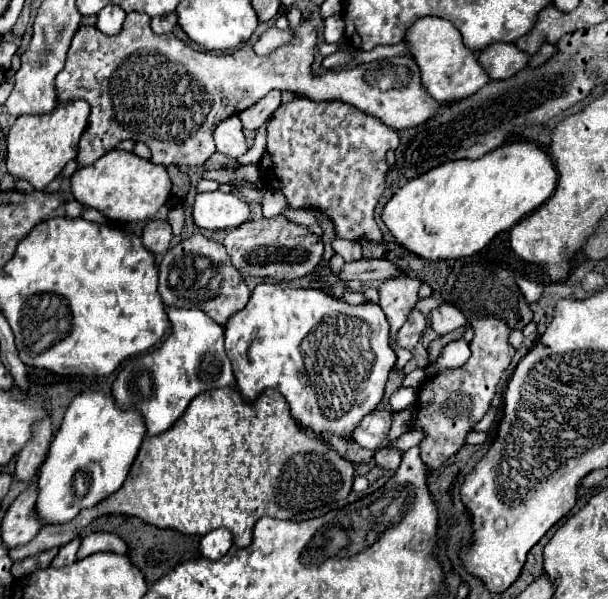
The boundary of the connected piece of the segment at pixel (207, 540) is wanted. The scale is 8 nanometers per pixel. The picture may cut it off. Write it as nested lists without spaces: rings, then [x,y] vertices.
[[[216,528],[206,536],[202,536],[200,540],[200,550],[210,560],[218,560],[220,556],[224,556],[230,550],[230,546],[232,546],[232,534],[228,528]]]

